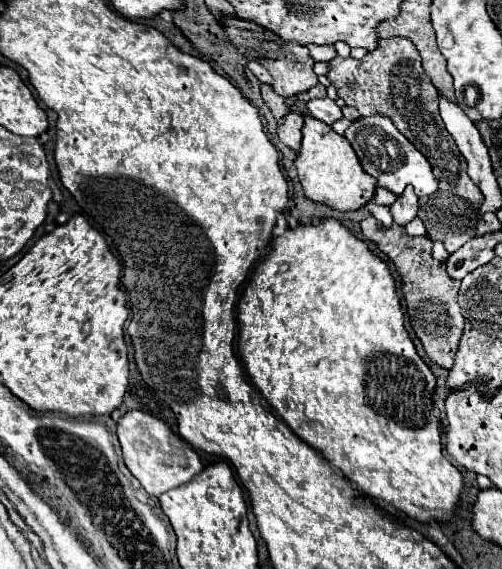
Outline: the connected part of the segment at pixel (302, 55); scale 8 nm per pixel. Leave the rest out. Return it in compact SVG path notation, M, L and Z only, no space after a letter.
M218 16L218 24L220 24L224 36L236 46L236 50L244 58L260 62L270 72L270 76L274 78L272 88L274 88L276 94L288 98L288 96L294 96L298 92L304 92L304 90L312 88L318 82L318 78L316 78L314 70L312 70L314 60L310 58L306 46L300 46L296 42L284 42L278 34L272 34L270 30L264 30L260 24L242 20L238 16L236 18L222 18L222 16Z

